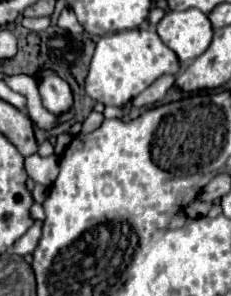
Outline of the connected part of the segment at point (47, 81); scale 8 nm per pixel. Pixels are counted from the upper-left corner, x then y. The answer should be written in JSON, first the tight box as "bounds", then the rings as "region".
{"bounds":[39,72,73,114],"region":[[[45,72],[43,74],[43,82],[39,84],[39,92],[43,98],[43,106],[53,112],[53,114],[61,114],[67,112],[73,104],[73,96],[69,90],[69,84],[65,80],[61,80],[57,74],[53,72]]]}

